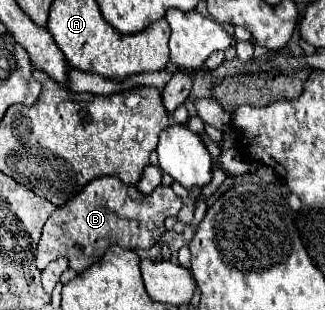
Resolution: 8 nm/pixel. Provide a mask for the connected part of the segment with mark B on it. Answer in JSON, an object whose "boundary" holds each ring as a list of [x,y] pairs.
{"boundary":[[[117,176],[97,178],[49,216],[37,248],[37,268],[45,270],[49,262],[65,256],[75,272],[83,272],[105,254],[109,244],[127,250],[147,250],[165,234],[165,218],[177,216],[181,206],[183,202],[171,186],[157,186],[151,196],[145,198],[135,186],[125,186]]]}

